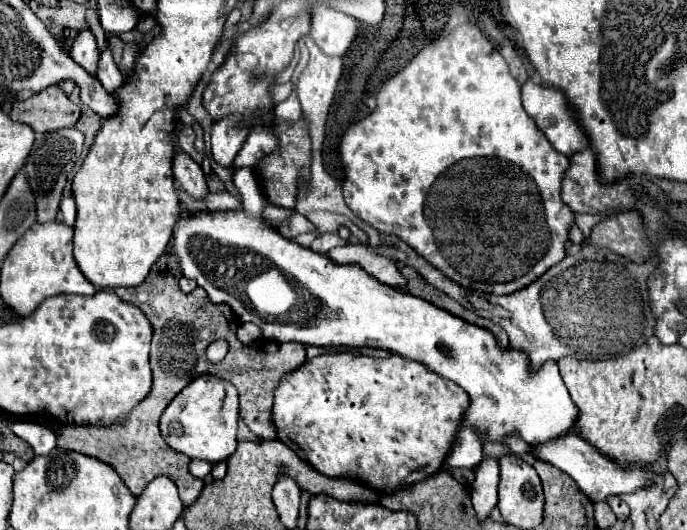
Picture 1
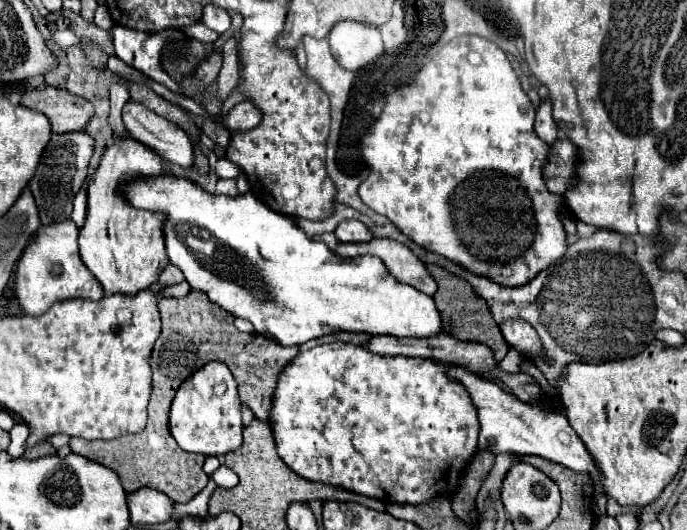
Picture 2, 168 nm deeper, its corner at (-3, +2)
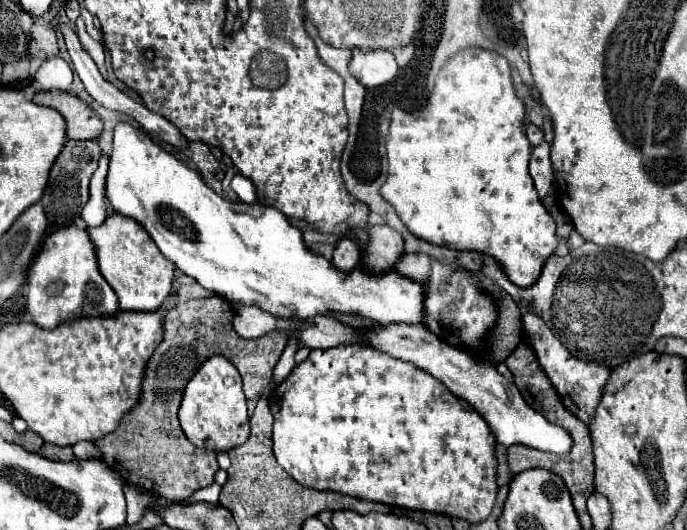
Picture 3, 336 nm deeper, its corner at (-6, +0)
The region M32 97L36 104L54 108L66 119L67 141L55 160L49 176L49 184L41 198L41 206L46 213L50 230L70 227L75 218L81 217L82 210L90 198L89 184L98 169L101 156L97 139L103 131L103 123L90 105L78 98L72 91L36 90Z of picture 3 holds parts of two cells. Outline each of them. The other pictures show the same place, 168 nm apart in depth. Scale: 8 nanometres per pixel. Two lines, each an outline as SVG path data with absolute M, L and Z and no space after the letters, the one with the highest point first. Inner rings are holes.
M36 90L34 94L36 104L54 108L64 116L67 139L97 140L103 131L100 115L72 91Z
M67 139L64 148L55 160L49 176L49 184L41 198L41 206L46 213L50 230L70 227L75 218L81 217L82 210L90 198L89 184L98 169L101 156L97 140Z

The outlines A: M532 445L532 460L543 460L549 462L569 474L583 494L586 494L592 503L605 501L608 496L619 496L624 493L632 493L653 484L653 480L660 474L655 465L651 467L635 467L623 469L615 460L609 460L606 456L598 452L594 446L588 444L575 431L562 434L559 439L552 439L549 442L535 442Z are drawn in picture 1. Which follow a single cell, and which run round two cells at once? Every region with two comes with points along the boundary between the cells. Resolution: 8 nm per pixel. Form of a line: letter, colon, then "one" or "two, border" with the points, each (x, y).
A: one

